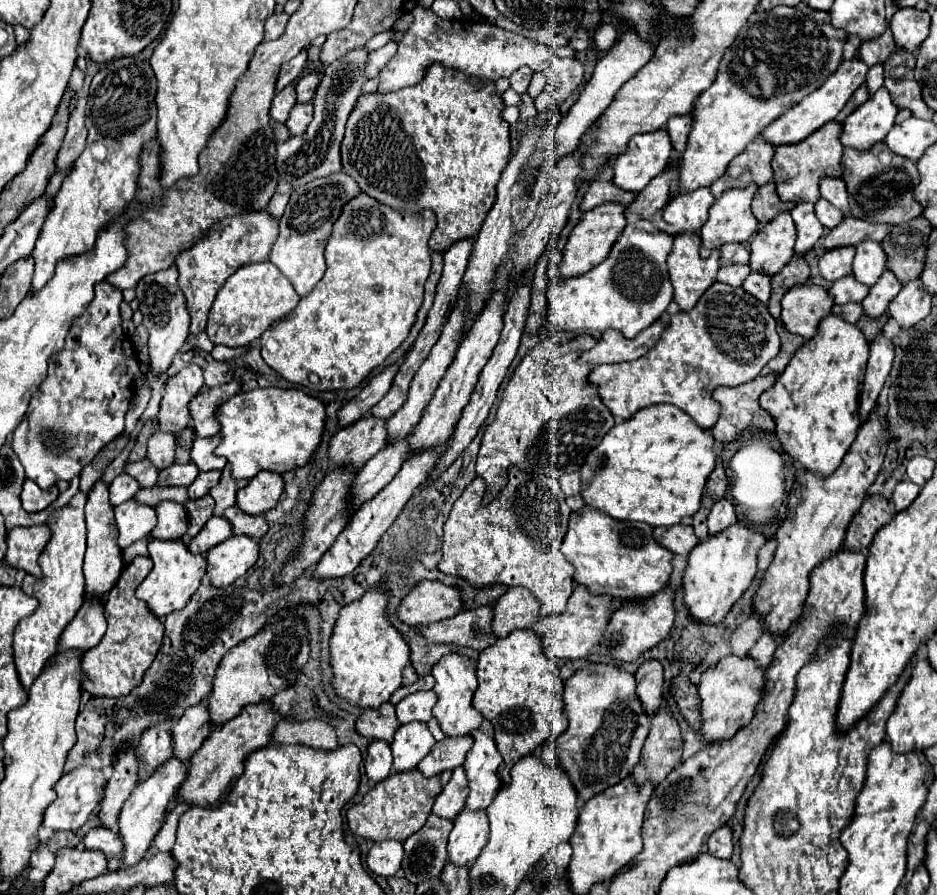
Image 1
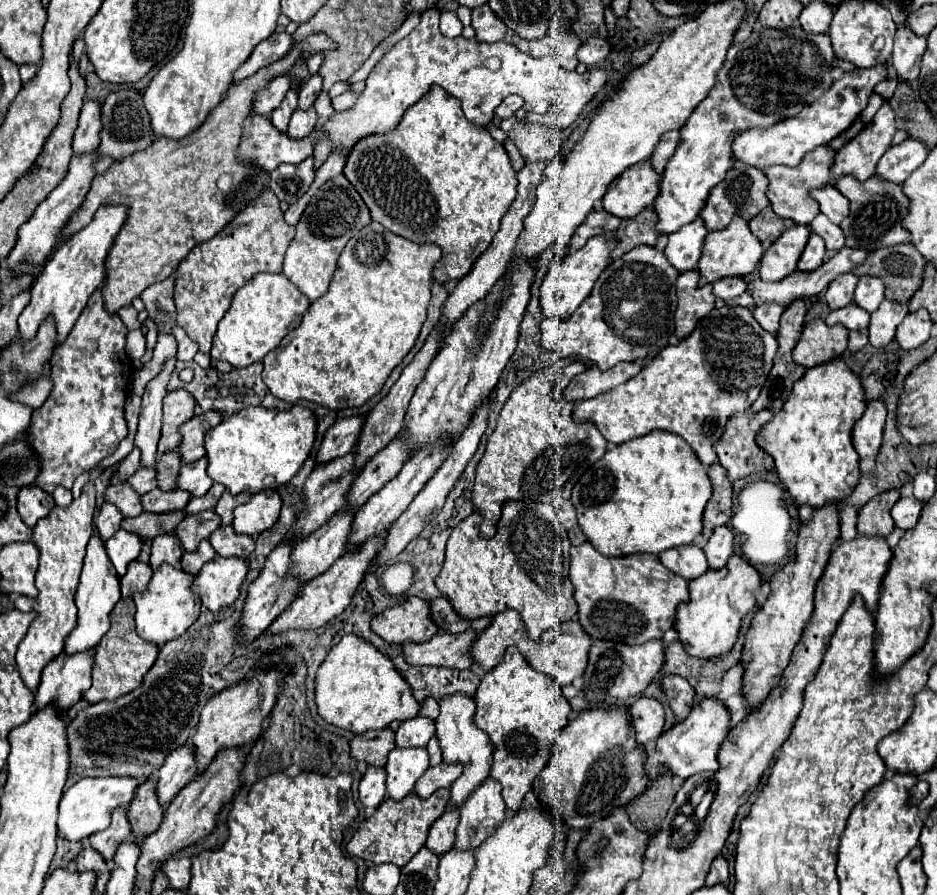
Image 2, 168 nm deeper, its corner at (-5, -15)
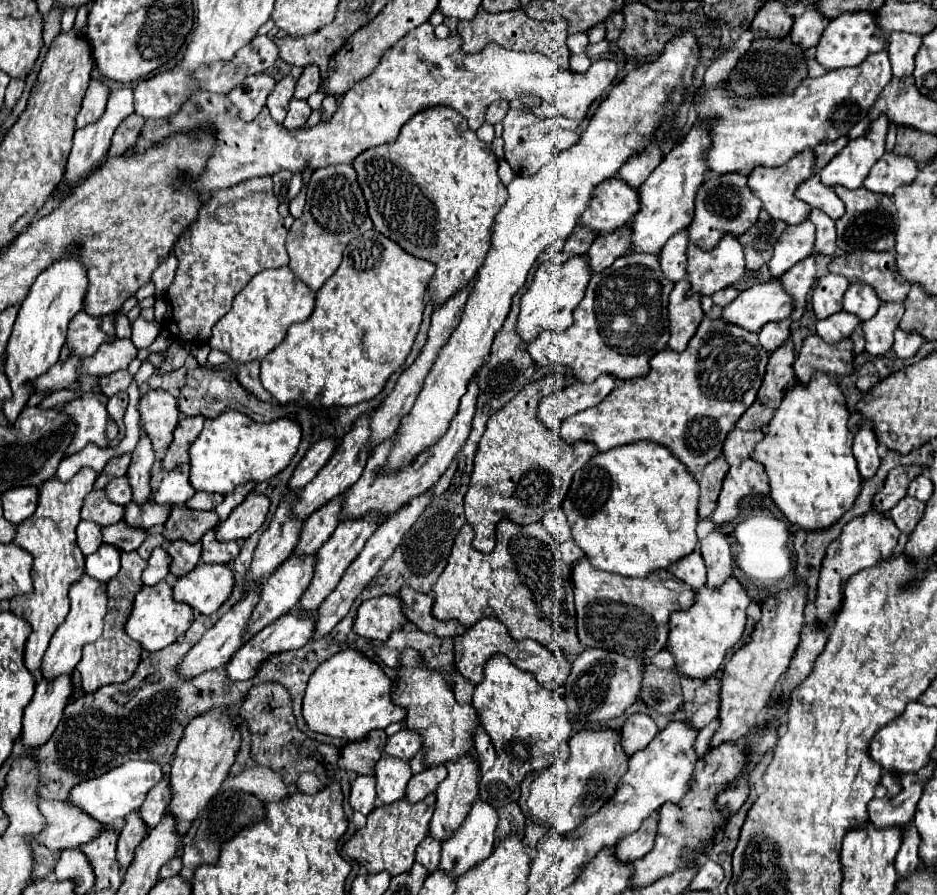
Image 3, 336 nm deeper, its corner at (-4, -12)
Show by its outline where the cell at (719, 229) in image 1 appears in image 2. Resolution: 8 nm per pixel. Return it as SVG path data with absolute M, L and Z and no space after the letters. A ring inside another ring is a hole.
M734 216L734 220L726 228L708 232L706 244L702 248L702 256L698 262L698 272L702 282L716 282L718 278L724 278L724 276L746 276L756 268L762 254L764 254L762 242L750 232L746 218Z

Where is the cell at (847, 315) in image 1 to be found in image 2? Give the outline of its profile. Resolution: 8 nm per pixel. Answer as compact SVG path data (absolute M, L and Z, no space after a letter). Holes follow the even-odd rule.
M852 330L850 336L848 336L848 350L850 352L856 352L864 344L868 344L868 332L866 330Z

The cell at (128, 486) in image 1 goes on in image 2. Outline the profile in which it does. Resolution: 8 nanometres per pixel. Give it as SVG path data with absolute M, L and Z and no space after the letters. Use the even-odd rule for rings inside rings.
M104 504L100 508L98 518L94 520L94 528L100 532L102 540L108 540L120 528L122 520L124 520L124 516L122 516L122 512L118 512L118 508L114 508L114 504Z

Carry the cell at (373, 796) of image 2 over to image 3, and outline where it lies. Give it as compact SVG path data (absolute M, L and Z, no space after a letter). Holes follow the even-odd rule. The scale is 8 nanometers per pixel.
M359 775L351 783L351 795L349 805L353 811L361 811L363 815L369 815L375 807L377 793L375 793L375 781L371 775Z

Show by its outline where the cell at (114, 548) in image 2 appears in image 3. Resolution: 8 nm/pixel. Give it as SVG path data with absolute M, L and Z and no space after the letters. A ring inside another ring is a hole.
M101 545L93 555L85 557L85 573L101 583L107 583L119 571L119 549Z

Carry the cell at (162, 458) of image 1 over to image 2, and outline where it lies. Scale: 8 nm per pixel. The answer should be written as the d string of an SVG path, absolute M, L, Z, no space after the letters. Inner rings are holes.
M140 468L134 476L130 476L128 480L132 484L132 488L138 492L138 494L146 494L154 488L158 488L158 468Z

